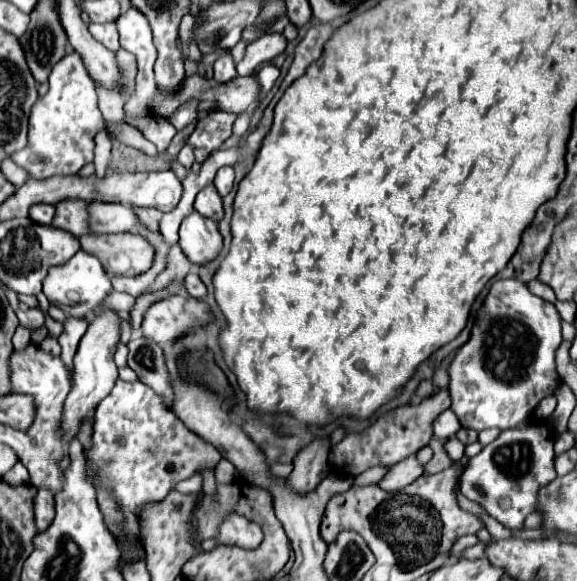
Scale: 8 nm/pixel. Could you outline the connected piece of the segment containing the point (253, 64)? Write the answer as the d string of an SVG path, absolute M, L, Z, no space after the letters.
M269 32L269 34L263 34L259 40L251 42L247 48L245 48L245 56L241 62L235 64L237 68L237 74L239 76L249 76L255 72L255 68L259 68L261 64L269 62L271 58L275 58L277 54L281 54L285 50L287 42L283 38L283 34L277 34L277 32Z

